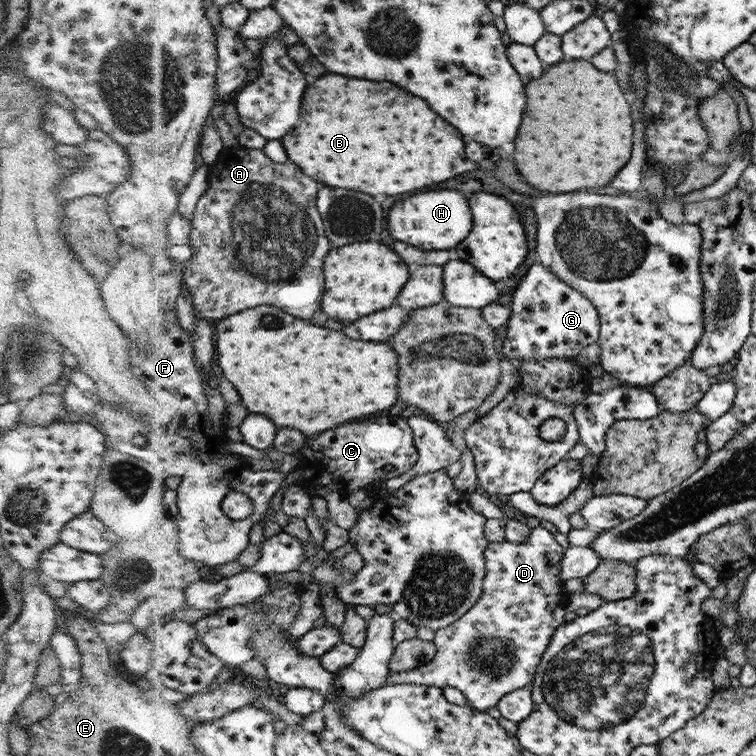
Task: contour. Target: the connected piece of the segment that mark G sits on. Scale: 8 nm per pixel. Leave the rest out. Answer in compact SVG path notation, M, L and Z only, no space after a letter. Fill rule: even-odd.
M534 263L522 276L511 300L511 315L501 353L517 360L575 358L586 346L599 341L601 321L591 299L568 286L543 263Z

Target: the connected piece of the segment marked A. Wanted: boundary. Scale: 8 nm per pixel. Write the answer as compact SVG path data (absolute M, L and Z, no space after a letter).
M243 146L226 147L217 162L212 164L210 174L210 188L198 203L193 223L190 247L196 249L196 257L190 259L187 256L185 306L196 306L204 313L206 318L220 320L242 313L243 310L262 305L280 307L282 310L288 310L290 314L300 316L300 318L314 318L318 312L322 312L322 300L324 300L324 294L326 294L324 262L326 262L326 256L332 252L334 246L332 246L332 239L328 238L328 234L326 234L325 220L319 210L318 192L320 192L320 182L316 182L312 176L304 174L302 168L298 164L294 164L294 162L280 164L272 160L266 154L264 148L252 149Z

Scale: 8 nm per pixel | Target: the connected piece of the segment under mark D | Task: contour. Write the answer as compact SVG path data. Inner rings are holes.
M542 526L531 529L527 542L490 543L486 551L487 577L483 581L483 596L459 621L435 631L433 643L437 646L437 653L432 660L414 670L393 671L388 686L418 684L440 689L455 688L462 692L468 705L478 711L496 707L500 699L508 694L530 687L535 682L537 666L548 648L554 631L565 623L564 616L570 604L571 595L558 588L558 578L563 577L561 576L563 566L560 566L562 554L566 554L566 550L560 544L556 544L554 533L548 532ZM558 590L560 590L560 612L556 612Z

